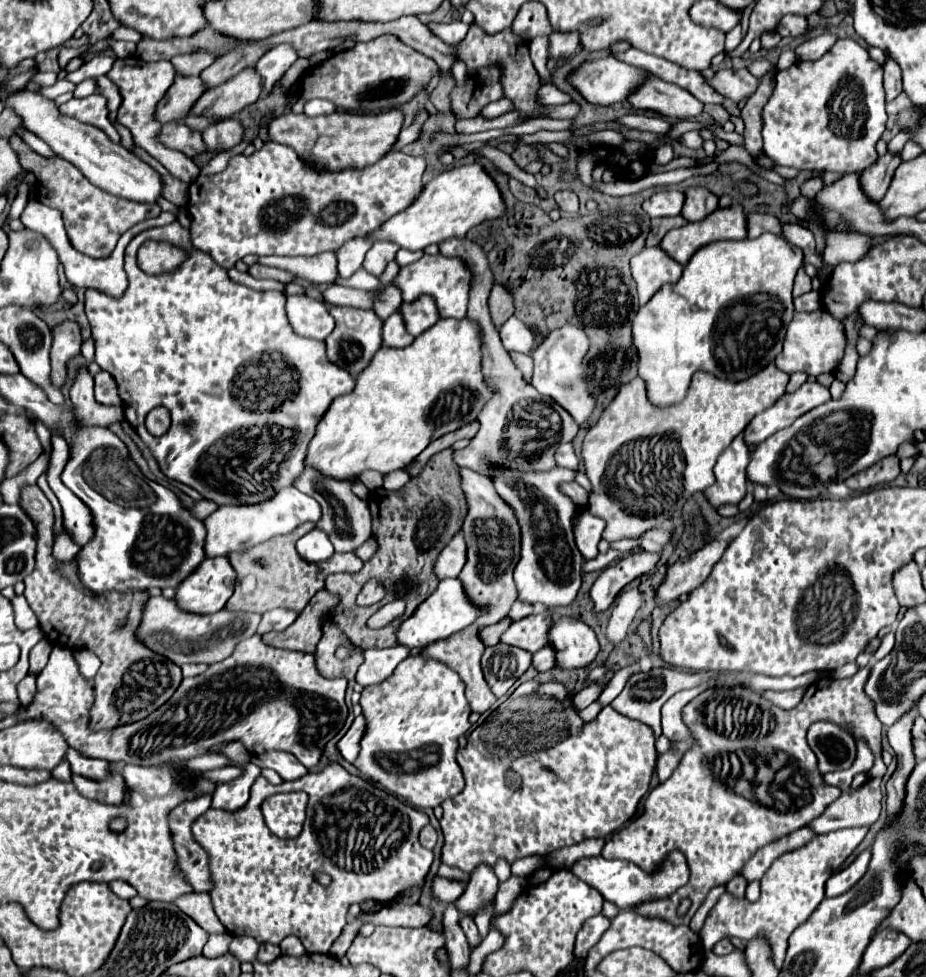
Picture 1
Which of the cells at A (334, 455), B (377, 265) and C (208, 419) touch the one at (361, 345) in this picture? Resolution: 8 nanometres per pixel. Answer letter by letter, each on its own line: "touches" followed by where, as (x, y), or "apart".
A: touches (369, 361)
B: apart
C: touches (341, 368)

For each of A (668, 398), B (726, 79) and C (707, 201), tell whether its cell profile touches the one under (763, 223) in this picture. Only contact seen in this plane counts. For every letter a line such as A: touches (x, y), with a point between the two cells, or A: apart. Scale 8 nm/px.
A: touches (764, 232)
B: apart
C: apart

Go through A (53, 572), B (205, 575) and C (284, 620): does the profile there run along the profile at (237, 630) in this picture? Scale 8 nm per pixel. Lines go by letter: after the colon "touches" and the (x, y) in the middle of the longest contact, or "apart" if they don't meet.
A: touches (145, 645)
B: touches (194, 612)
C: touches (258, 624)

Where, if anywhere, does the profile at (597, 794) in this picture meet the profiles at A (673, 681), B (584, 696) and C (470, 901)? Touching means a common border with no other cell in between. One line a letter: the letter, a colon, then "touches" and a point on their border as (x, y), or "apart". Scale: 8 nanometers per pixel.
A: touches (634, 719)
B: touches (572, 704)
C: touches (479, 863)

